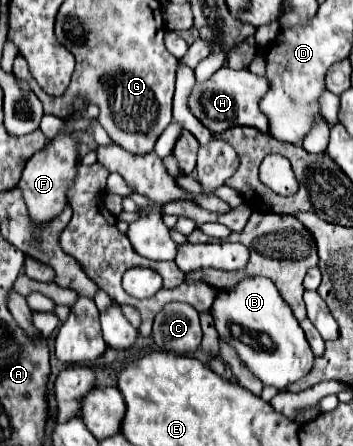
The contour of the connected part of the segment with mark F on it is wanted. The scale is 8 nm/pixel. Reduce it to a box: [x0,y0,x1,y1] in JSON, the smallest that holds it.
[19,133,77,225]

